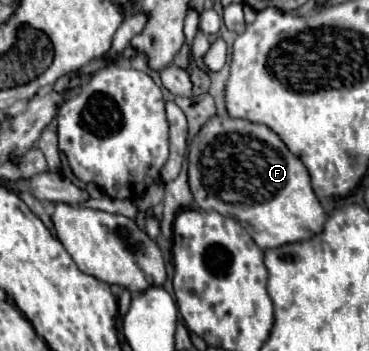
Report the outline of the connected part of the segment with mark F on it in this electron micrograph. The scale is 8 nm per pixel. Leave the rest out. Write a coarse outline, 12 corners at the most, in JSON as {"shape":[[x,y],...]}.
{"shape":[[213,116],[189,144],[201,210],[263,250],[317,234],[307,168],[263,124]]}

